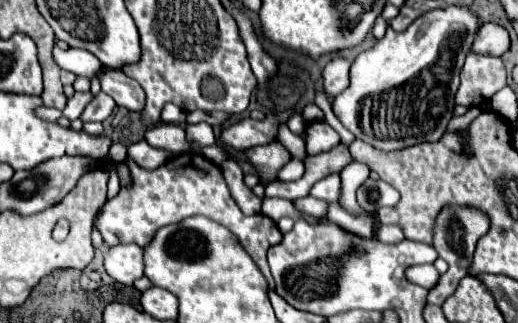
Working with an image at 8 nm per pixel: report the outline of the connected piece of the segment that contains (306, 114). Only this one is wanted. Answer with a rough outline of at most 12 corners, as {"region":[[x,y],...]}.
{"region":[[318,105],[304,107],[302,117],[306,123],[322,121],[324,113]]}

